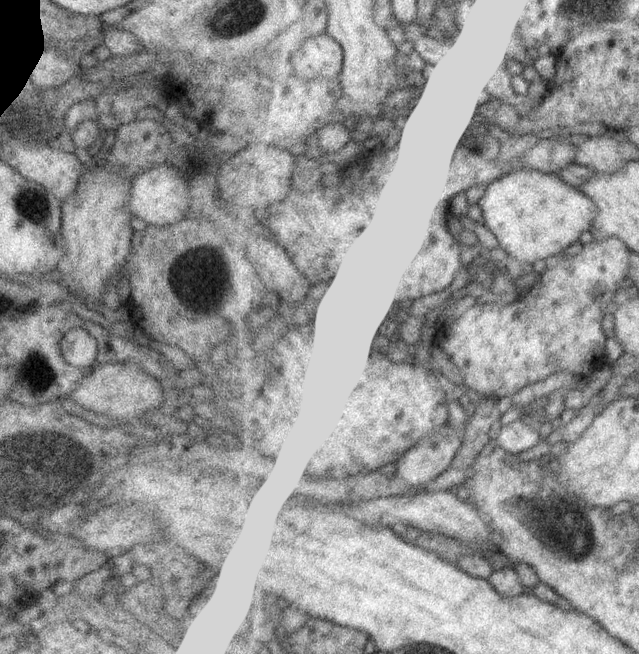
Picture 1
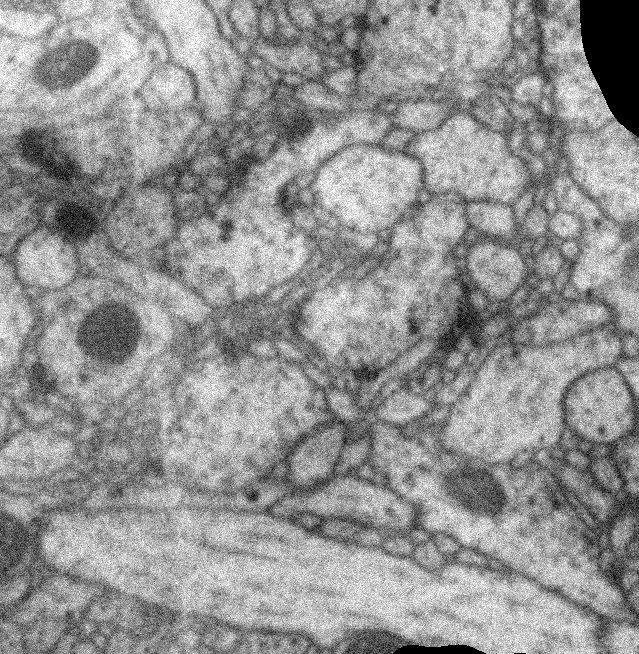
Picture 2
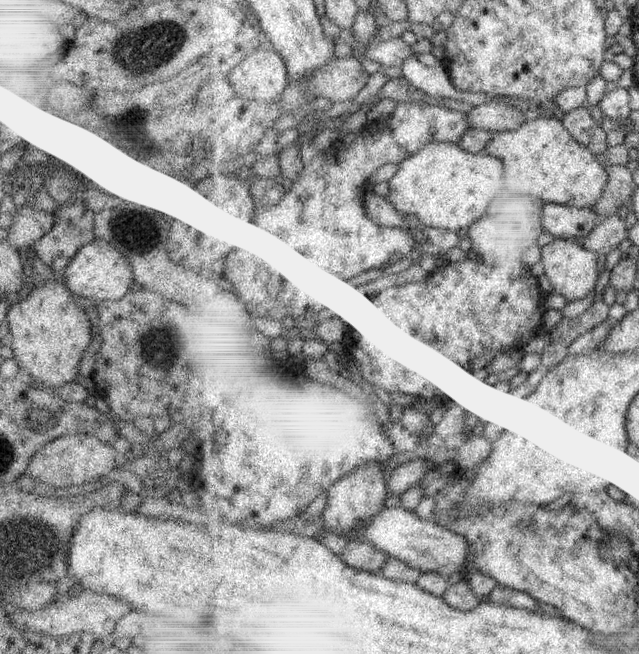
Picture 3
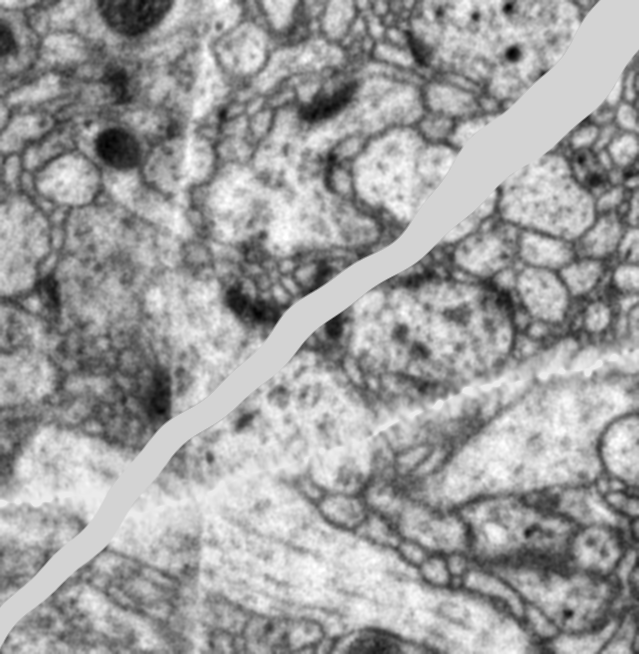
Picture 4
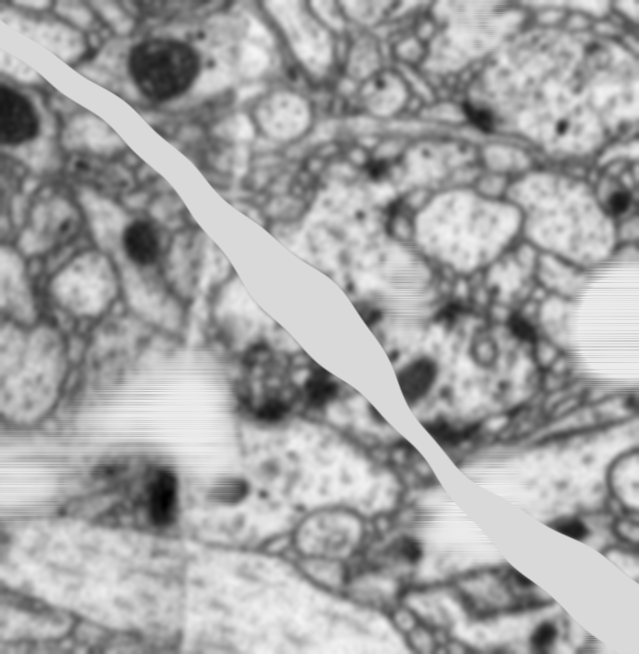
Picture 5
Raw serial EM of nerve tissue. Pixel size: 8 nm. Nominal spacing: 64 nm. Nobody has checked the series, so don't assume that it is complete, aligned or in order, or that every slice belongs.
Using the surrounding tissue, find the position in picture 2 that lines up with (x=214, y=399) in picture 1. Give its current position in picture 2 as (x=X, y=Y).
(x=130, y=442)

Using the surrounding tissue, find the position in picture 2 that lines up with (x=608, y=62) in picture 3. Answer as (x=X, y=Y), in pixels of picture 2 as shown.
(x=518, y=48)

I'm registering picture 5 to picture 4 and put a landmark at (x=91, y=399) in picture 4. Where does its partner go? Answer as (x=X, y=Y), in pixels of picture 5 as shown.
(x=102, y=498)

